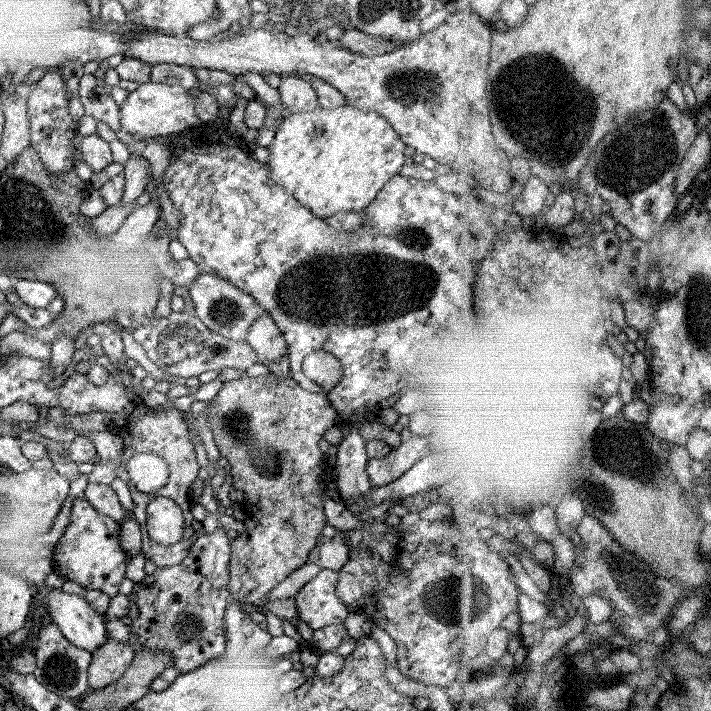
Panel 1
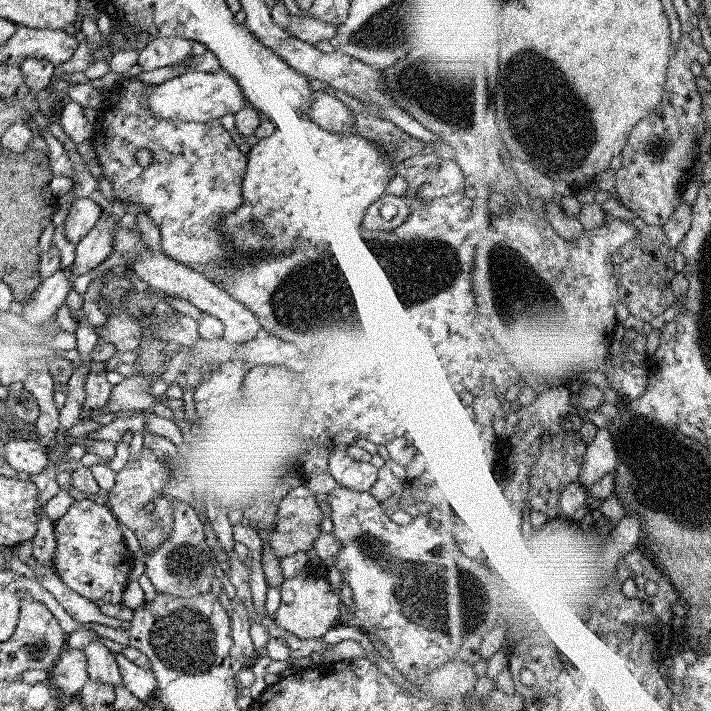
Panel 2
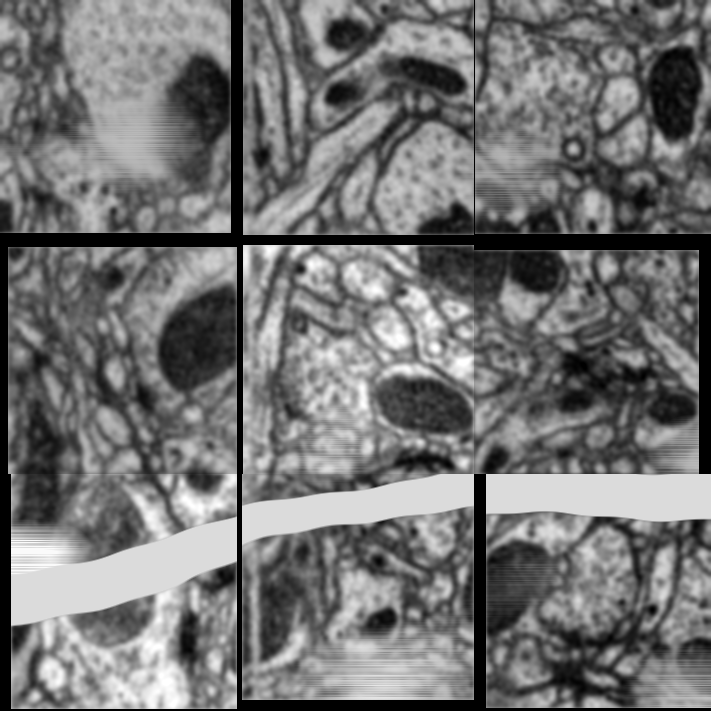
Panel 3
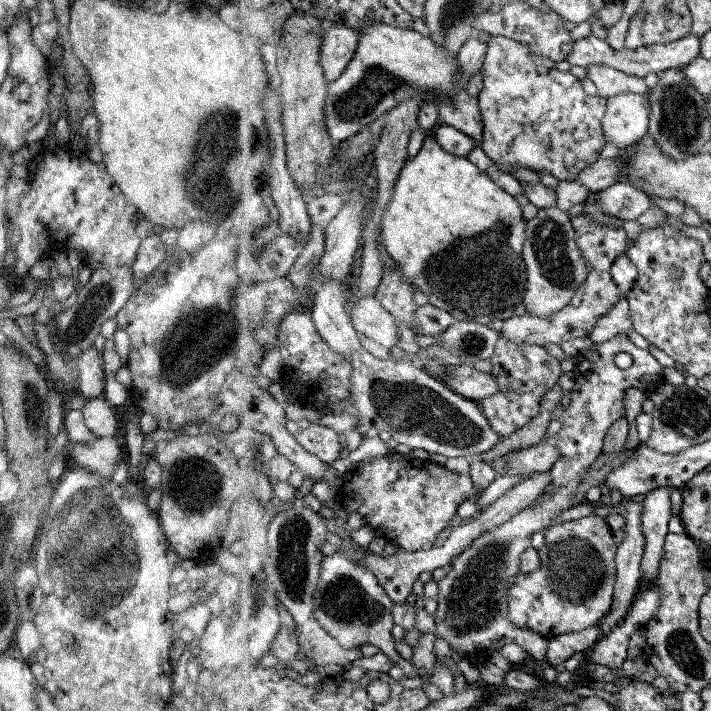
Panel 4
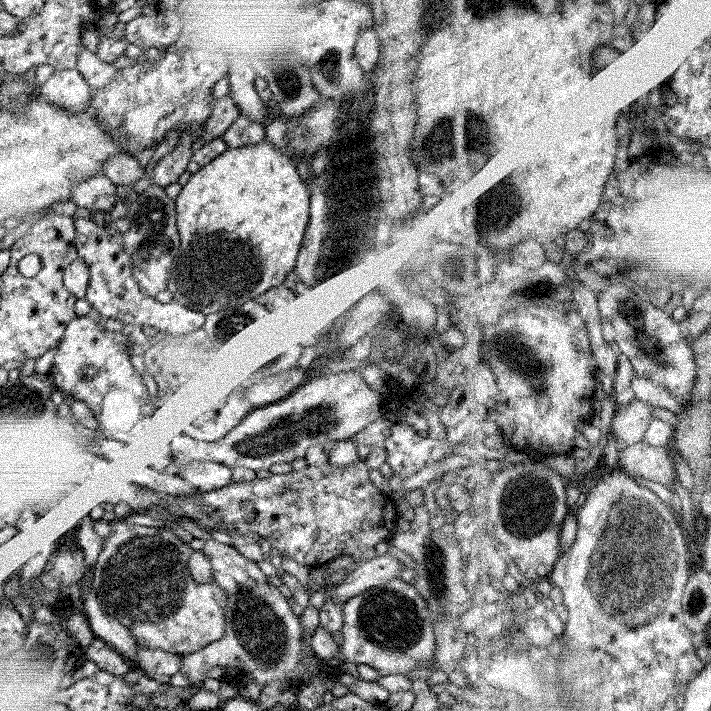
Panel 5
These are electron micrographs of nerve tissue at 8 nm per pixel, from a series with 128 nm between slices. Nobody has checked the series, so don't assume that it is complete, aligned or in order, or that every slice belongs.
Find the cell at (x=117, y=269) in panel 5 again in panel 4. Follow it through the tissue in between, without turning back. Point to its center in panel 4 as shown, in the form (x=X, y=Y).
(x=599, y=246)

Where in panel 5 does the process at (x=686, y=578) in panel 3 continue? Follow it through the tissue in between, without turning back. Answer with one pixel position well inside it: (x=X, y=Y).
(x=49, y=654)

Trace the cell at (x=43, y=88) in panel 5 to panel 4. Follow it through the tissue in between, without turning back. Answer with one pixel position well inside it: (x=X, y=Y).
(x=627, y=115)

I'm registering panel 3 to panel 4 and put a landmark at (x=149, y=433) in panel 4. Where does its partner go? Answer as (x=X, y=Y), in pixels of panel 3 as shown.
(x=155, y=434)

